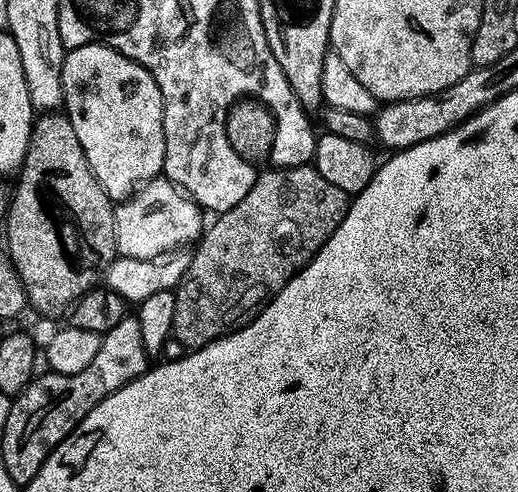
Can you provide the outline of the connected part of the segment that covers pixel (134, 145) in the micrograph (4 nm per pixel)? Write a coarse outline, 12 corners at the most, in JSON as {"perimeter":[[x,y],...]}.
{"perimeter":[[108,44],[64,55],[62,107],[112,202],[162,173],[163,95]]}

